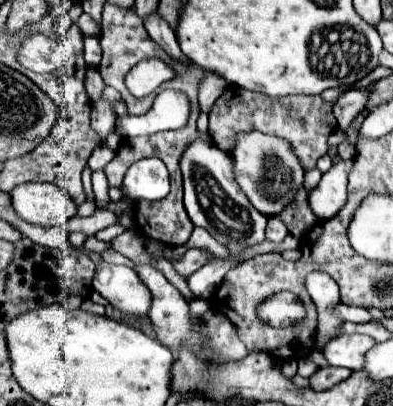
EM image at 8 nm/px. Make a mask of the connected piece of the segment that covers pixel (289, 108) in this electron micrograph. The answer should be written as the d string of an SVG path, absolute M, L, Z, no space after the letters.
M229 86L217 98L209 114L209 136L217 148L229 152L233 148L233 138L241 132L259 130L263 134L279 136L287 140L297 154L303 170L313 170L317 160L327 154L327 138L337 128L333 114L335 102L325 102L321 96L281 96L269 98L265 94L241 90L239 86Z

